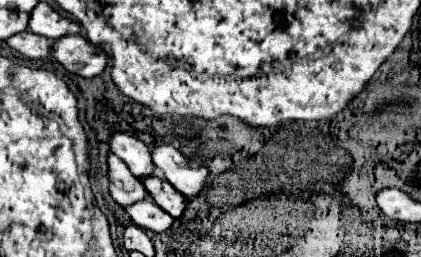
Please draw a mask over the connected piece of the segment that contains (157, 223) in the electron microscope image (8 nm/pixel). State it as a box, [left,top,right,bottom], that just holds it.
[126,198,174,234]

